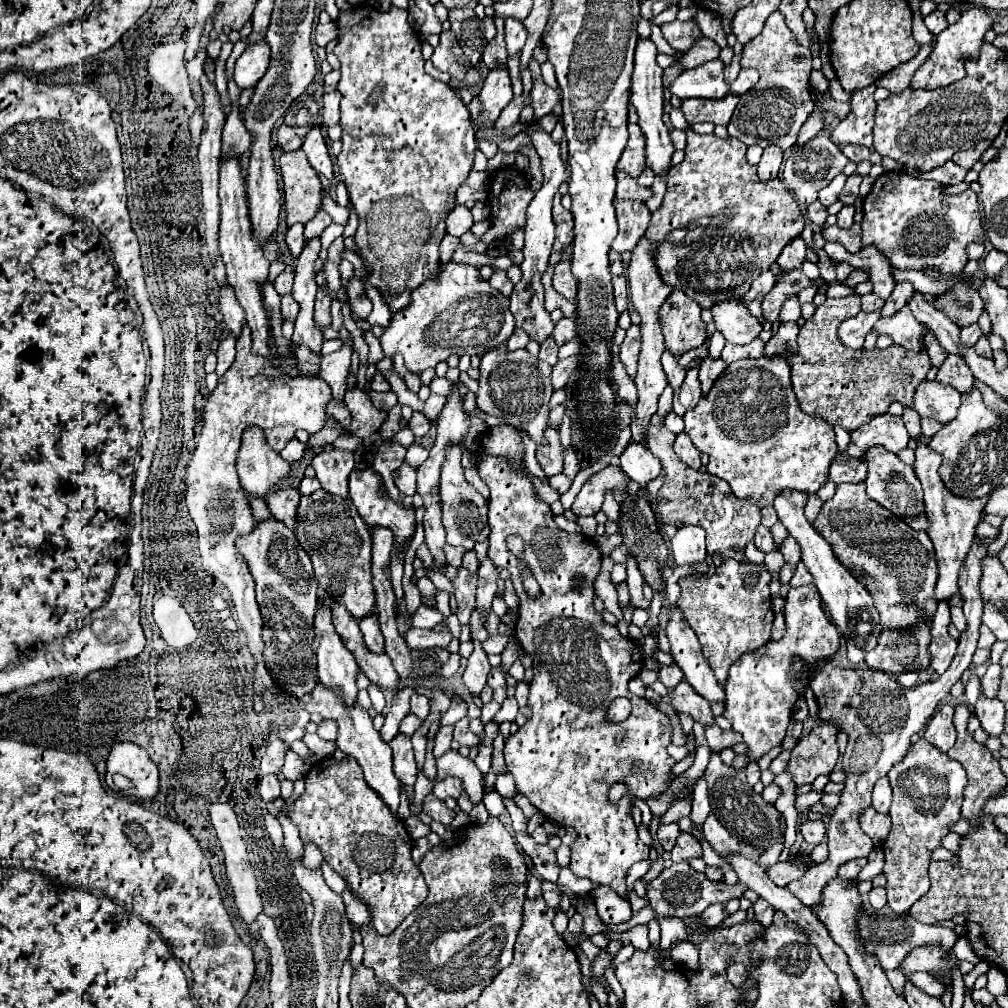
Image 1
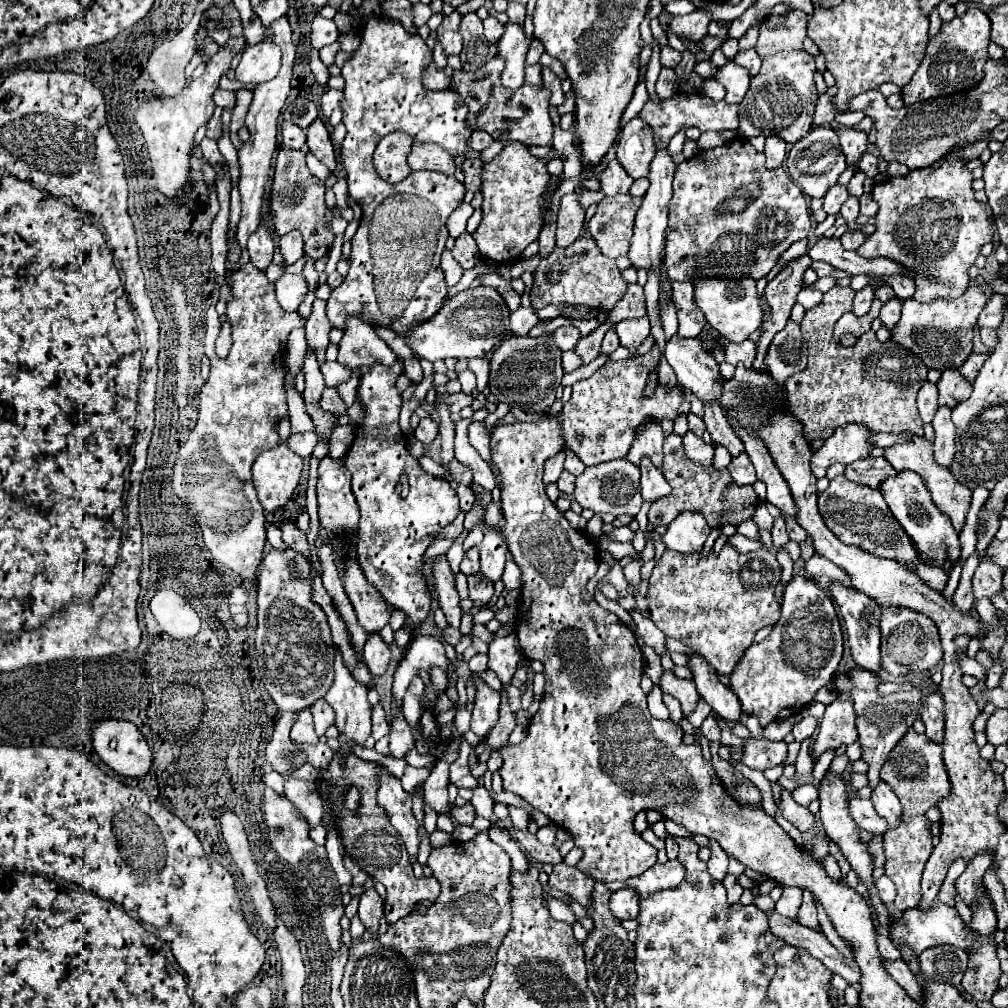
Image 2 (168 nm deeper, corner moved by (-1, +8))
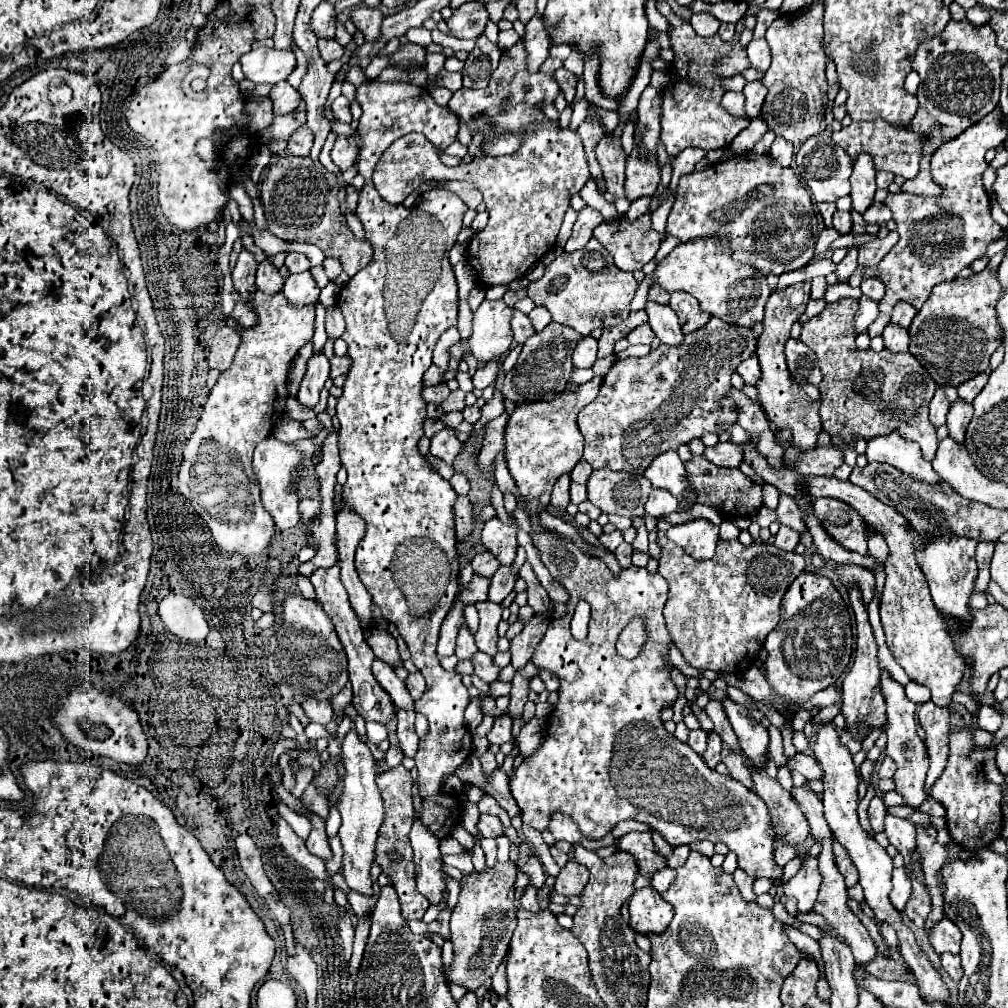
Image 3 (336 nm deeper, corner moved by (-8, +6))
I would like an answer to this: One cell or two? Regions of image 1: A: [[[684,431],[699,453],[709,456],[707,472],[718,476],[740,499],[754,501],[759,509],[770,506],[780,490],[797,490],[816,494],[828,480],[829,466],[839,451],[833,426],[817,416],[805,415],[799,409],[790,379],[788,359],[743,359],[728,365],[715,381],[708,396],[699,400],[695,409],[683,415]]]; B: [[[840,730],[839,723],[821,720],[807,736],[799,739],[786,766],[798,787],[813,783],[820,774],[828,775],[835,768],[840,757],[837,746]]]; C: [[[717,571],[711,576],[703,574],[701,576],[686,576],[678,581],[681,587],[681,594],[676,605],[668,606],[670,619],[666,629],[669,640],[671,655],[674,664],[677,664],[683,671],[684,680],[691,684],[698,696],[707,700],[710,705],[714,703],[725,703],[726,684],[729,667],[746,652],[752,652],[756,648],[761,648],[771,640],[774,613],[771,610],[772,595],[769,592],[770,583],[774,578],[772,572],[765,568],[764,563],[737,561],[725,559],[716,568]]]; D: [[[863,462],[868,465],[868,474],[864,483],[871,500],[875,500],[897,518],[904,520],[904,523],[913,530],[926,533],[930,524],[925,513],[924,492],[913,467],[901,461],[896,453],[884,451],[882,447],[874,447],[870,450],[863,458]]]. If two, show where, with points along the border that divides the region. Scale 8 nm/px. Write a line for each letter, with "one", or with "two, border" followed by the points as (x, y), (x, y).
A: one
B: one
C: two, border (676, 605), (690, 630), (696, 636), (715, 679), (723, 685)
D: one

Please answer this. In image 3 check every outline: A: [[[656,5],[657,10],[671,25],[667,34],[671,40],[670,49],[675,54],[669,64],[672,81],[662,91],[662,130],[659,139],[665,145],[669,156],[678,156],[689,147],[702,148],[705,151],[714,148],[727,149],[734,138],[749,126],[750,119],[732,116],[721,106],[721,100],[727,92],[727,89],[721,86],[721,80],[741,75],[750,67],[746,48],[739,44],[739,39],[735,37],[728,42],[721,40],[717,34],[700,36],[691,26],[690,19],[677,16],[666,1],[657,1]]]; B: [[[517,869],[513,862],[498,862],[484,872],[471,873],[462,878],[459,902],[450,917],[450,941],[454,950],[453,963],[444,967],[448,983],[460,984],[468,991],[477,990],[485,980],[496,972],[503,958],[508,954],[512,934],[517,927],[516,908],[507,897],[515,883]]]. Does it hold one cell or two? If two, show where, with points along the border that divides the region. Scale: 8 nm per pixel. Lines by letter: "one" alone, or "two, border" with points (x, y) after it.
A: one
B: one

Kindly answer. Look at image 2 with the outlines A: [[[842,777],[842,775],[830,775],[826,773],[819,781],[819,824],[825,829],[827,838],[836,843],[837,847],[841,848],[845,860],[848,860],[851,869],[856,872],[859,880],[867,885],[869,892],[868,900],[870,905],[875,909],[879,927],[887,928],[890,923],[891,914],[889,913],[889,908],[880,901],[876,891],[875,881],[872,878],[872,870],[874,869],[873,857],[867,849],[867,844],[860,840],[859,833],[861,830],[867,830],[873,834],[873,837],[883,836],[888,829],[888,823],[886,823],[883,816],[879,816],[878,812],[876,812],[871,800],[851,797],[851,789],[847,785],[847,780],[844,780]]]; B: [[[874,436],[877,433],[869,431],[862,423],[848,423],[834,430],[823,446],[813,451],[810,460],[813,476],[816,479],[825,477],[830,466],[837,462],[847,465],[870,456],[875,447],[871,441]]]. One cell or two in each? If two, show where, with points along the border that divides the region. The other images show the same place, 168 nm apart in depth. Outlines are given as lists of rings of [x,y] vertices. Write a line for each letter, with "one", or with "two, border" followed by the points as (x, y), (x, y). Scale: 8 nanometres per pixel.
A: two, border (850, 796), (846, 807), (853, 821), (861, 829)
B: one

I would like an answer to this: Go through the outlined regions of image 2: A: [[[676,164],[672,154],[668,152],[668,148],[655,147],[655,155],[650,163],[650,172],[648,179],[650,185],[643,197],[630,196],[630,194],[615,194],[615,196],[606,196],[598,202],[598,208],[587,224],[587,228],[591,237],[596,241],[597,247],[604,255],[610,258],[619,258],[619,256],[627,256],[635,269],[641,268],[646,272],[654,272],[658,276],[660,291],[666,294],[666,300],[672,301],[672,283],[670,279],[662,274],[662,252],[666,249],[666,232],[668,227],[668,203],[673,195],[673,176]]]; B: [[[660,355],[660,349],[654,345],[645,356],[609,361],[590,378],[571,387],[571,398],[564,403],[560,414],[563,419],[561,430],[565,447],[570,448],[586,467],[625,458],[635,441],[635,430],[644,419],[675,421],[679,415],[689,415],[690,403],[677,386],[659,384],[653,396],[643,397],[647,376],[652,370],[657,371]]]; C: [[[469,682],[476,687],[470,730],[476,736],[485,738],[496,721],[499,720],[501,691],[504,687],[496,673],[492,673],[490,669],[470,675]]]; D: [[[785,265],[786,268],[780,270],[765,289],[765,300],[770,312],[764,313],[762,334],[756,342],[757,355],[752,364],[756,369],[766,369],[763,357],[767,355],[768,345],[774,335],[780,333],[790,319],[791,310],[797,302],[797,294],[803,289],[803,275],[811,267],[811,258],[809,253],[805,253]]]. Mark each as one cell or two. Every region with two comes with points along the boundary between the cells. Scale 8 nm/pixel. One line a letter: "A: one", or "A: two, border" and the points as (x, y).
A: two, border (643, 197), (634, 216), (627, 255)
B: one
C: two, border (478, 674), (492, 689), (500, 693)
D: one

